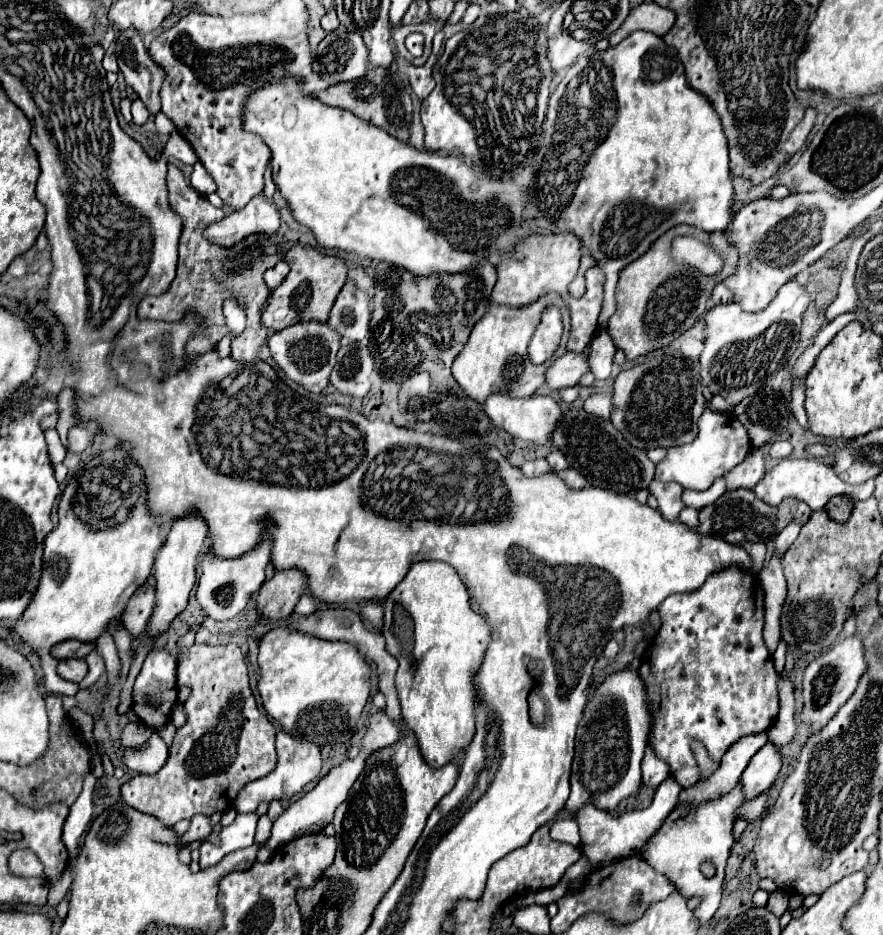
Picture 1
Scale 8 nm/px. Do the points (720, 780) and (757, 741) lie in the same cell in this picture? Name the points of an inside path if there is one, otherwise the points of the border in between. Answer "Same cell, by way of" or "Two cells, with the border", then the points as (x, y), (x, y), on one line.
Same cell, by way of (740, 763)

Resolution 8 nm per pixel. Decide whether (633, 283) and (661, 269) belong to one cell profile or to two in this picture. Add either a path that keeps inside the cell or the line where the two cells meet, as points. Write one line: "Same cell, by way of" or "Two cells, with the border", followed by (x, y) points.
Same cell, by way of (647, 277)

